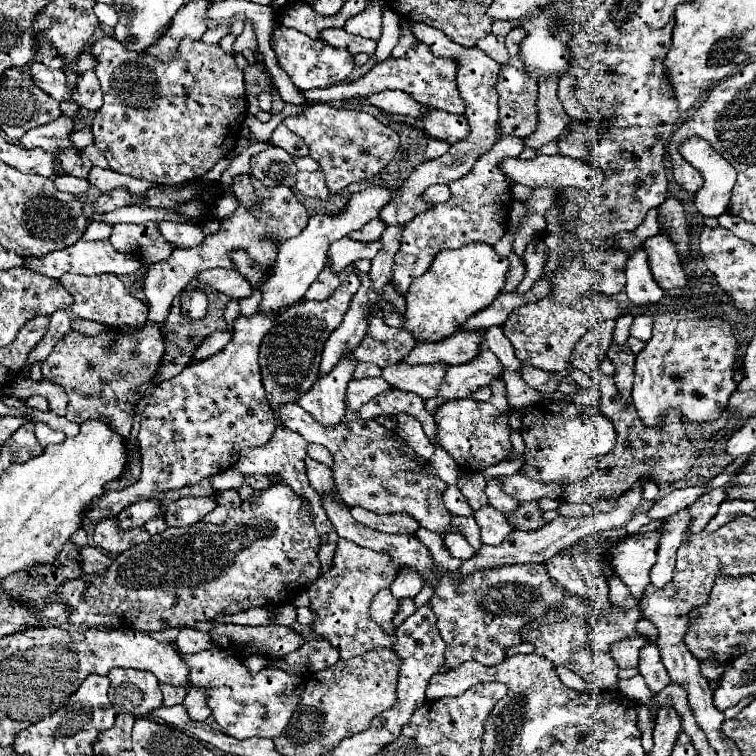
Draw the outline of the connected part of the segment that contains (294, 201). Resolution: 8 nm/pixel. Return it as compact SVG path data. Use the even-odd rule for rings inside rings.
M252 178L252 186L256 190L256 196L260 198L260 208L258 210L248 212L244 206L238 206L232 216L228 216L226 220L220 222L220 226L222 226L220 232L212 234L212 236L206 236L204 242L198 248L176 248L168 256L168 260L156 262L156 264L152 264L152 268L148 268L148 274L146 274L146 280L144 280L144 296L146 296L146 306L148 306L146 324L162 324L168 318L172 298L176 294L180 294L198 272L204 272L204 270L210 270L210 268L216 268L216 266L232 270L234 264L230 260L230 252L246 250L264 268L272 268L272 264L276 260L278 246L286 238L298 236L304 230L304 226L308 224L308 212L300 204L300 200L296 198L292 188L286 188L286 186L266 188L256 178ZM266 234L274 236L274 240L266 240L264 238Z

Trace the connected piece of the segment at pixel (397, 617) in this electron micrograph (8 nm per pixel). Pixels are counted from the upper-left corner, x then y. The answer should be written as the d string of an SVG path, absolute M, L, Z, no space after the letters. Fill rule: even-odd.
M406 598L406 600L400 600L400 604L398 604L398 612L394 614L394 620L392 620L392 624L394 626L400 626L410 614L414 614L416 612L416 604L414 604L414 598Z

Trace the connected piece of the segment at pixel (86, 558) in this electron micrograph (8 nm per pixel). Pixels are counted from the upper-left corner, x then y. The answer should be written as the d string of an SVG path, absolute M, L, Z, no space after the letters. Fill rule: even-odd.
M84 546L82 550L82 570L86 574L100 574L106 572L106 568L112 564L112 560L98 548L92 548L92 546Z

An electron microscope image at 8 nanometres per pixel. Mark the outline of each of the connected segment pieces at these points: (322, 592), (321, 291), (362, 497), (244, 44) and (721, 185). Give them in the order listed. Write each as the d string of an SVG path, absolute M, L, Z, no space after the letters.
M338 540L336 556L330 572L322 574L310 588L310 610L316 614L312 622L314 634L326 638L340 652L340 660L348 660L360 656L364 652L376 648L390 648L394 644L394 636L386 636L374 620L370 620L370 602L382 588L388 588L398 576L398 568L390 564L390 556L386 552L374 552L362 548L350 540Z
M326 262L324 270L320 272L320 276L316 278L316 282L308 288L306 292L306 300L326 300L340 284L340 278L334 276L334 272L330 272L330 262Z
M282 404L276 416L282 418L282 426L298 432L308 442L324 444L334 454L334 482L346 506L362 506L378 514L408 512L420 526L438 534L448 528L452 516L442 502L448 484L440 480L430 462L420 458L394 430L386 430L378 422L362 418L340 422L334 428L320 426L298 404Z
M246 20L246 28L244 32L236 38L236 42L232 44L234 48L234 54L240 54L244 48L250 48L250 50L258 50L258 44L256 44L256 36L254 36L254 28L252 28L252 22Z
M690 136L680 142L682 158L692 164L704 178L704 184L696 192L700 212L704 216L720 216L728 210L730 192L736 184L736 168L726 162L706 140Z

